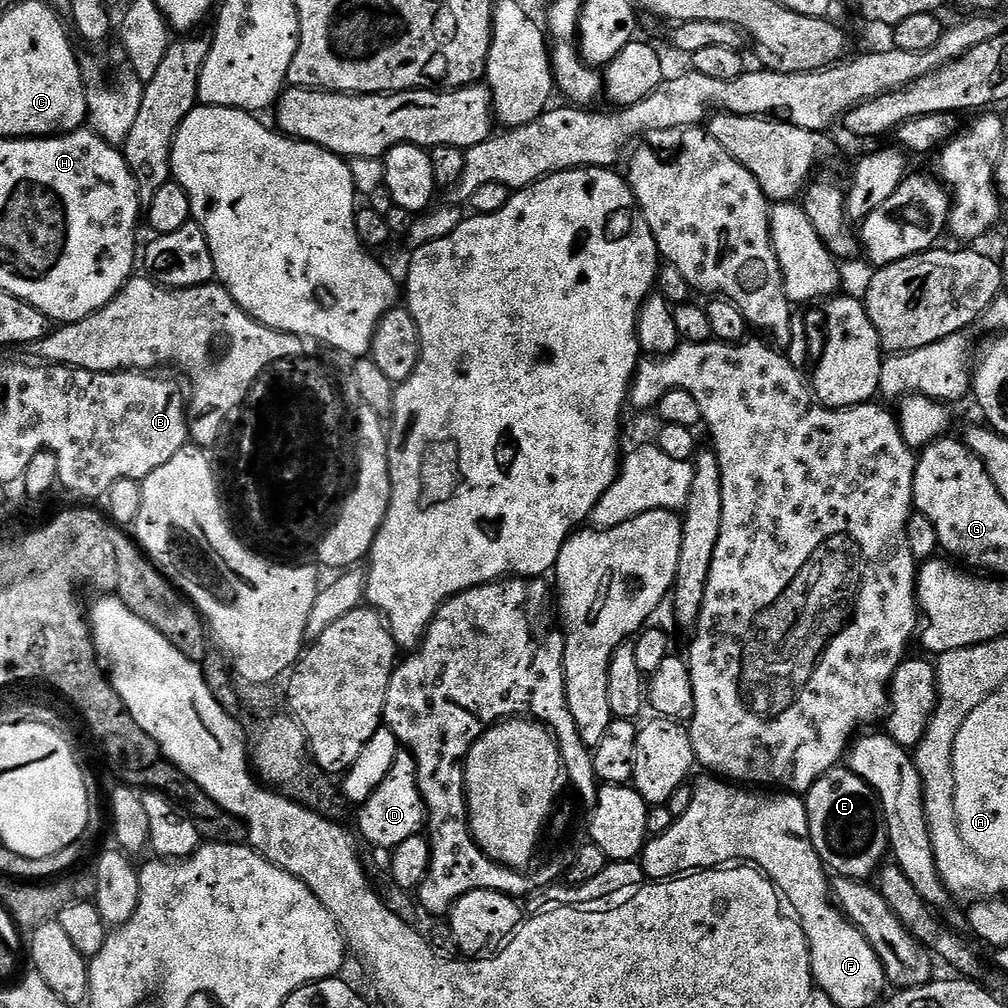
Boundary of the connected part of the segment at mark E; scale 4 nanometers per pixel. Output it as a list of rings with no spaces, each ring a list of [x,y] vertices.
[[[846,766],[831,768],[803,797],[804,805],[808,811],[808,829],[814,850],[820,855],[820,860],[835,875],[849,880],[867,881],[868,875],[875,873],[885,863],[886,853],[889,851],[888,823],[884,820],[884,814],[880,811],[880,802],[876,793],[865,780],[860,780],[858,774],[854,774]]]

